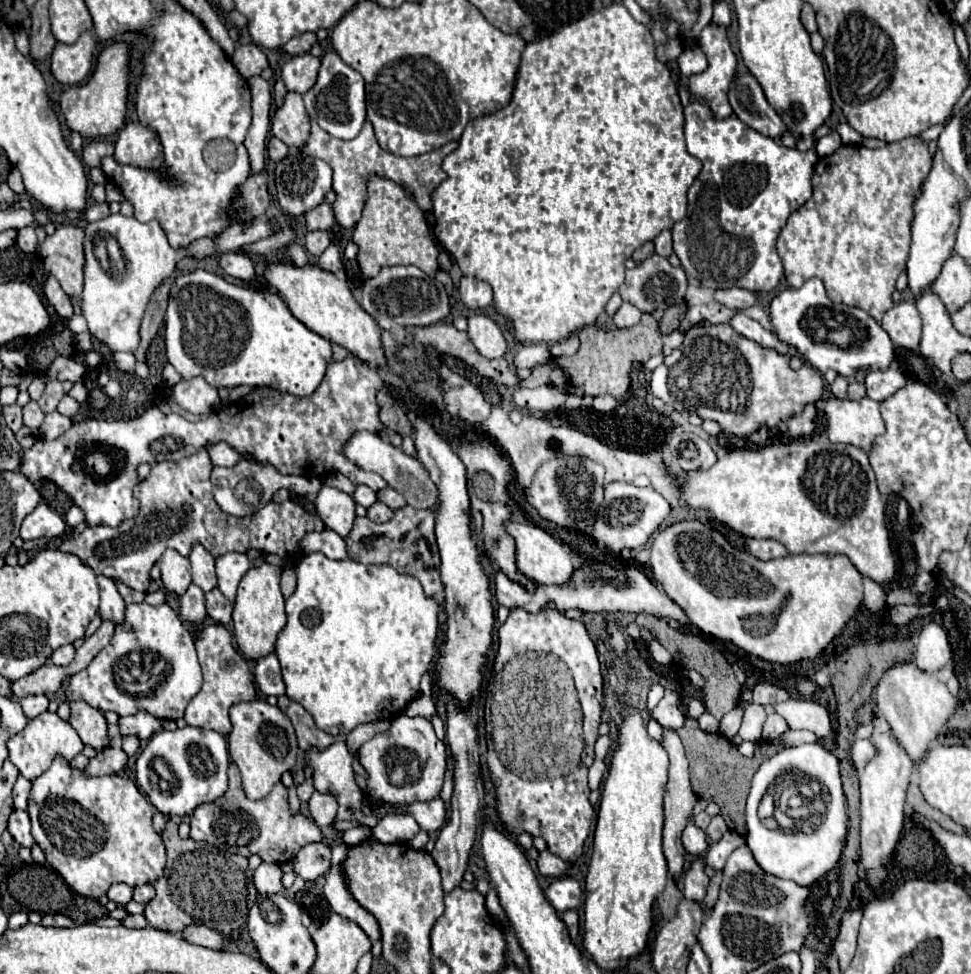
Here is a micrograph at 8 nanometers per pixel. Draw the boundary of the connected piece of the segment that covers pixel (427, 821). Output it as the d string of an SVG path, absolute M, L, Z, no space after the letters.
M440 797L428 801L428 803L414 803L414 805L406 805L404 807L408 815L412 815L418 825L422 829L426 829L428 833L438 831L444 823L446 823L446 807L444 801Z

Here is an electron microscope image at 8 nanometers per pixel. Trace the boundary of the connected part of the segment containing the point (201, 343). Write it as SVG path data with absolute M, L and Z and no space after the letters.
M204 269L192 271L192 273L184 273L178 275L170 287L170 299L168 299L168 309L166 309L166 331L164 331L164 339L166 339L166 357L168 361L176 367L176 371L182 375L182 379L190 379L190 377L204 377L210 385L214 387L236 387L236 385L250 385L250 387L270 387L282 393L292 393L292 395L312 395L318 387L318 383L322 381L326 367L332 363L332 343L324 337L320 337L318 333L310 331L306 325L302 325L286 307L286 303L282 301L282 297L278 294L269 292L268 290L246 289L246 287L238 287L232 285L228 281L224 281L218 275L212 275Z

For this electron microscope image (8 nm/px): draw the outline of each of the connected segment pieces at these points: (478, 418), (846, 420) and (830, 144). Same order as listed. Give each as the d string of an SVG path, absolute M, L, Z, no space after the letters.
M464 385L460 389L444 391L446 409L452 417L460 417L472 425L484 423L490 417L490 403L484 399L482 391L474 385Z
M826 397L816 401L818 411L826 419L826 435L832 443L844 443L844 445L854 445L866 453L870 453L870 447L874 447L874 439L884 433L886 425L880 415L878 403L872 401L870 397L862 397L858 401L852 399L836 399L836 397Z
M832 131L831 133L828 133L828 135L824 135L824 137L818 141L818 145L816 145L816 153L818 153L820 157L824 157L824 155L832 155L840 145L842 145L840 135L838 135L836 131Z

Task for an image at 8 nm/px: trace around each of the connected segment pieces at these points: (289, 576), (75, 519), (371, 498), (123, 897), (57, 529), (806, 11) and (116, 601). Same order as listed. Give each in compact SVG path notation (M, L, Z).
M284 569L282 573L282 579L280 579L280 587L282 587L282 595L288 599L292 593L294 593L294 587L296 587L296 573L294 569Z
M70 507L70 511L66 513L66 523L70 527L76 527L76 525L80 525L80 523L84 523L86 521L86 513L80 509L80 507Z
M358 485L352 497L354 497L354 501L356 501L358 505L362 505L362 507L366 507L366 509L372 507L372 505L378 501L376 493L374 493L370 487L366 487L366 485Z
M124 883L112 885L106 895L108 895L110 901L114 901L114 903L118 903L118 905L126 905L128 901L132 901L132 889L130 889L128 885L124 885Z
M40 503L32 513L26 515L26 519L22 521L22 529L20 529L20 537L24 541L30 541L30 539L40 539L40 537L46 537L46 539L52 539L52 537L58 537L64 533L64 519L52 511L46 503Z
M804 3L804 7L802 7L802 25L806 27L808 33L816 31L816 17L814 17L814 11L808 3Z
M98 575L98 585L100 585L100 615L102 619L112 619L114 623L122 623L124 621L124 607L126 603L120 597L114 581L110 577Z

